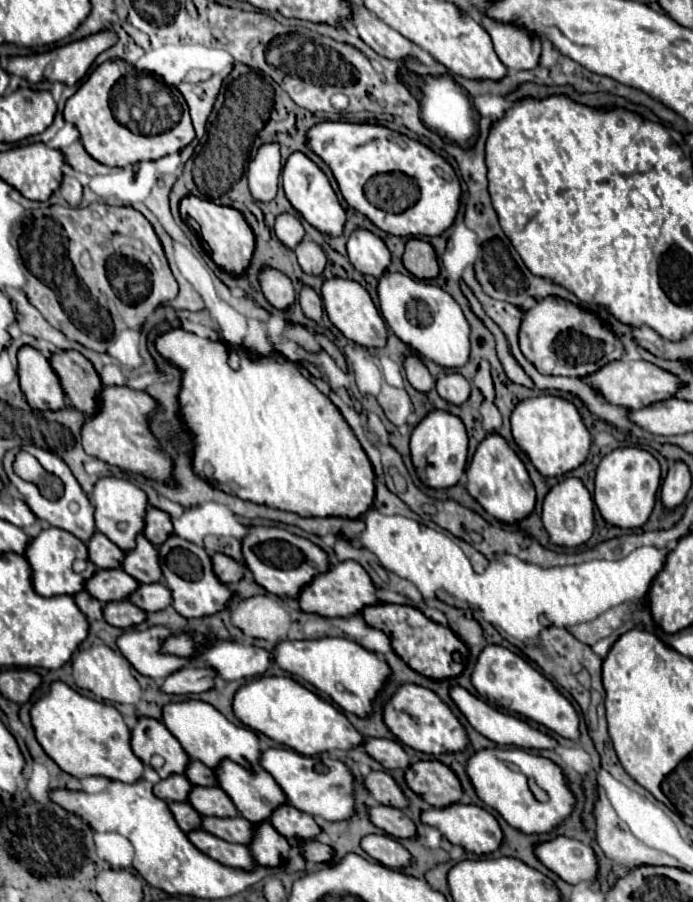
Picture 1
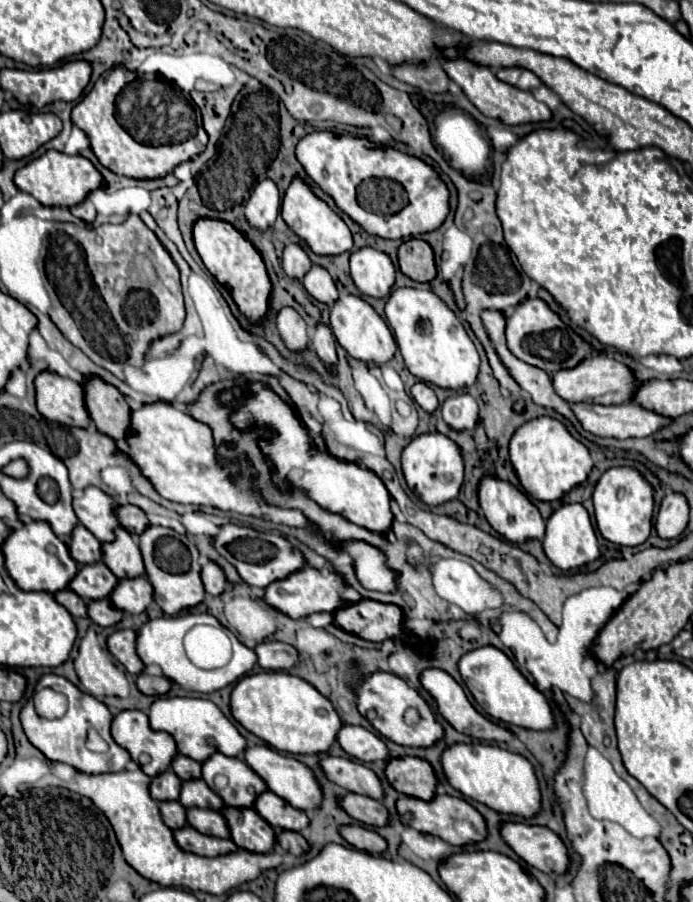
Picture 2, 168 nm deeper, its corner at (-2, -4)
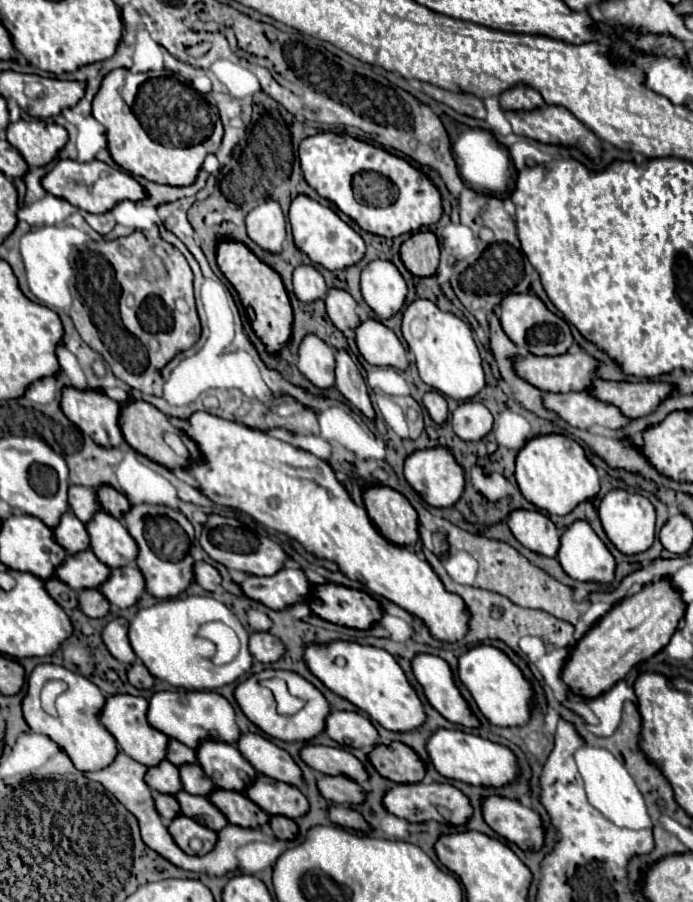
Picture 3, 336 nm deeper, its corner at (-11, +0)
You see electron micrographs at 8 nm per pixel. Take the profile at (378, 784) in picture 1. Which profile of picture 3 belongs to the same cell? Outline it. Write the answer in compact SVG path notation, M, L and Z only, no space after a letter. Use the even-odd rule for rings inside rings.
M306 744L300 750L300 758L310 768L314 768L322 774L330 774L330 776L344 774L356 782L368 780L368 774L364 770L364 766L360 764L360 760L342 748L330 748L330 746L322 746L322 744Z

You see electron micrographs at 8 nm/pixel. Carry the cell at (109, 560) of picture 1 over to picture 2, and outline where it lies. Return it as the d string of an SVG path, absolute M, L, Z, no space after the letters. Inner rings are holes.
M81 524L73 530L69 550L71 556L77 560L77 564L81 566L103 562L103 544Z

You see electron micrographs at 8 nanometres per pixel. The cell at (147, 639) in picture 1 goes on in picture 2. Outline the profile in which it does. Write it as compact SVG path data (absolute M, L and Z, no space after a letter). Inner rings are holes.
M117 630L107 638L109 652L127 668L129 674L139 676L145 670L145 664L137 656L137 632L135 630Z

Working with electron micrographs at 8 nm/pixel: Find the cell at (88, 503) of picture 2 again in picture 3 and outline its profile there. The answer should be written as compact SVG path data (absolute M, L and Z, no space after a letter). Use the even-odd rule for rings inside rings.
M82 486L68 488L68 506L74 512L74 516L80 518L82 522L88 522L90 516L94 516L96 510L100 510L98 502L94 500L94 490Z

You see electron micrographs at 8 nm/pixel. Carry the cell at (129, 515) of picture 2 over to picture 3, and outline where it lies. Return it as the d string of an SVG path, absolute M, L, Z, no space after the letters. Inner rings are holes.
M100 486L96 490L96 500L98 504L112 514L114 518L120 518L122 512L126 512L126 508L130 508L130 502L126 500L126 496L122 496L118 490L114 490L112 486Z

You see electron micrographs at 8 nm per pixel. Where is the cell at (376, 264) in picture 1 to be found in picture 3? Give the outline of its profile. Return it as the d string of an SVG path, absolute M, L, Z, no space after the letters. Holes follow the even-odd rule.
M374 260L362 270L362 298L376 312L378 320L388 320L406 302L406 282L398 268L388 260Z

